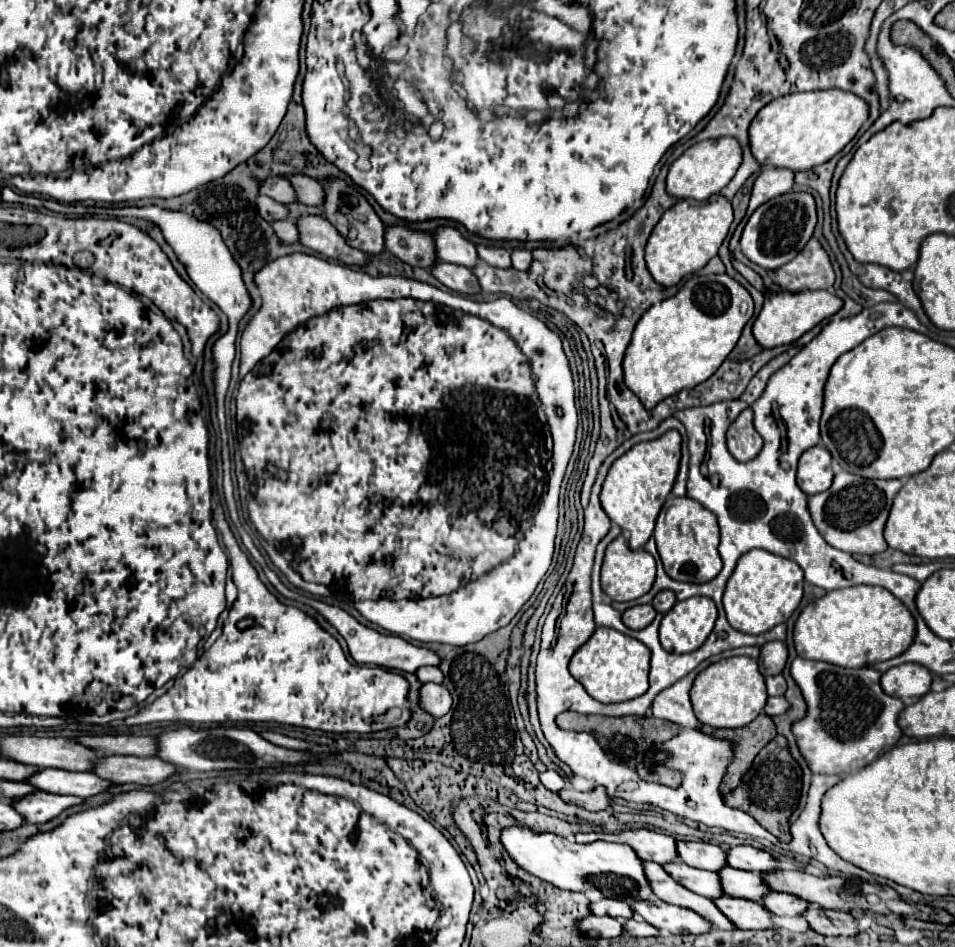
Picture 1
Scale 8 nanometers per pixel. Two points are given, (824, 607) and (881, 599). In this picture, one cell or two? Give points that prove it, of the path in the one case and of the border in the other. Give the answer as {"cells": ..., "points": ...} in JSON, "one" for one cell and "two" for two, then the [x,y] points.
{"cells":"one","points":[[827,610],[854,610]]}

